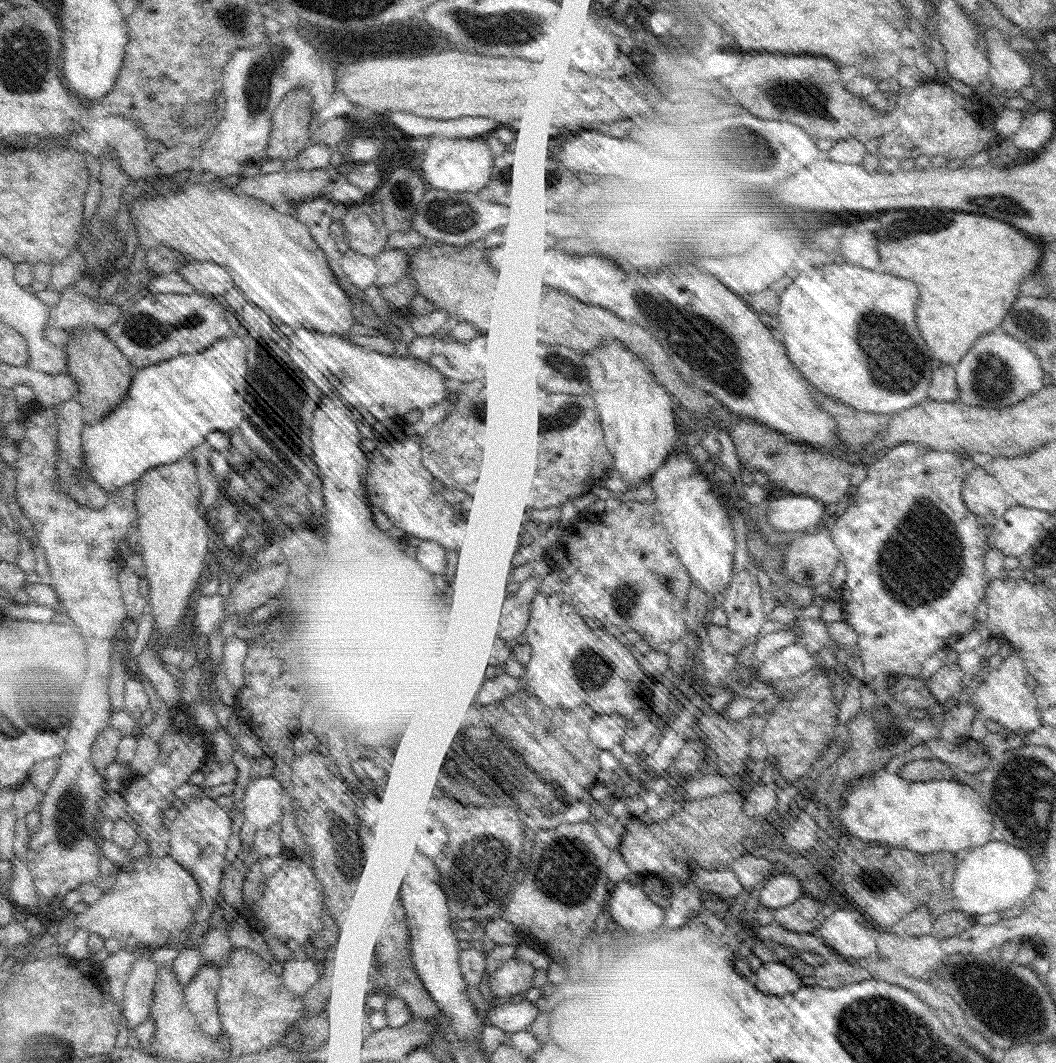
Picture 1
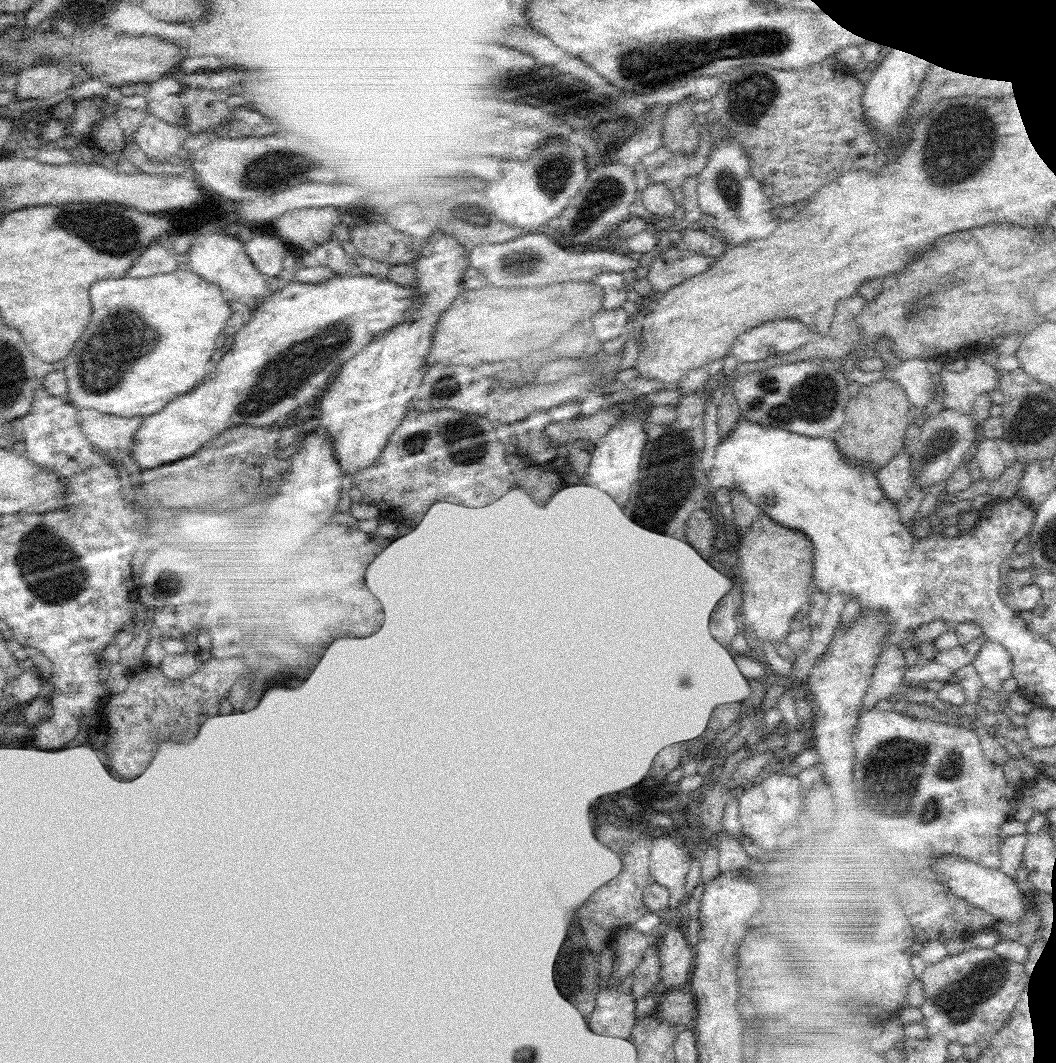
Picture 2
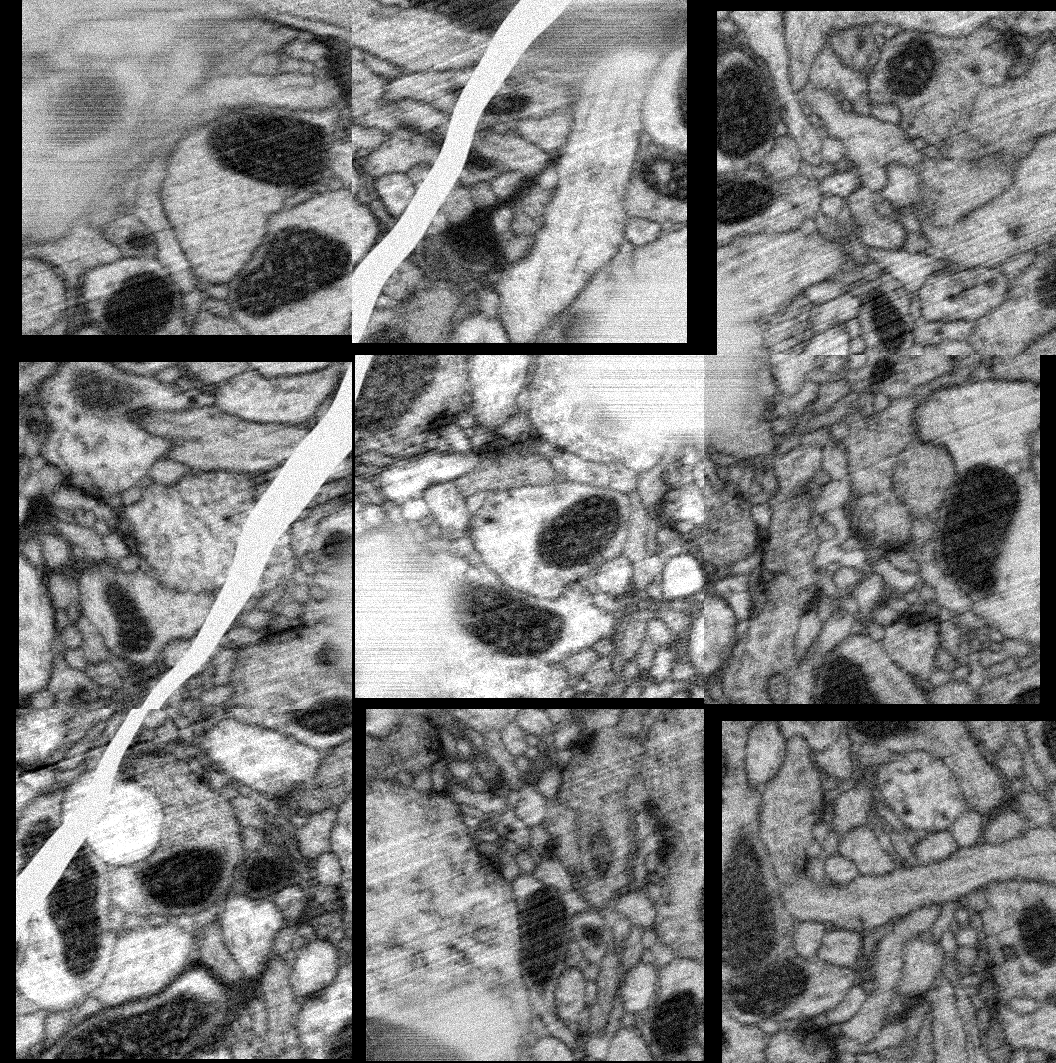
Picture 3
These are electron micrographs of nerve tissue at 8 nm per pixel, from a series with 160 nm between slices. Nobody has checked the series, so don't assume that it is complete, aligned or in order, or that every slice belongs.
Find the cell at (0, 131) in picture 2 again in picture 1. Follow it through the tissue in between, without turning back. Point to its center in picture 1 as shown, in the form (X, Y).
(1035, 130)

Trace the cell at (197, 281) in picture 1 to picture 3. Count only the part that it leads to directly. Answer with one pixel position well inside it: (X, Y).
(969, 294)

